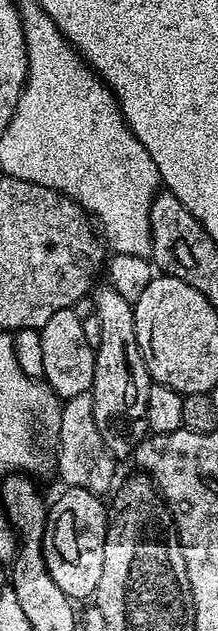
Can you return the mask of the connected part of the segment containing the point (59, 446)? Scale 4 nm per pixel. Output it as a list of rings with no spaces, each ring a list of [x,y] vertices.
[[[92,391],[78,394],[62,403],[59,434],[55,445],[55,464],[56,460],[57,472],[61,475],[65,488],[78,488],[98,494],[114,491],[115,481],[118,479],[118,461],[107,450],[103,438],[99,435],[99,426],[95,426]]]

